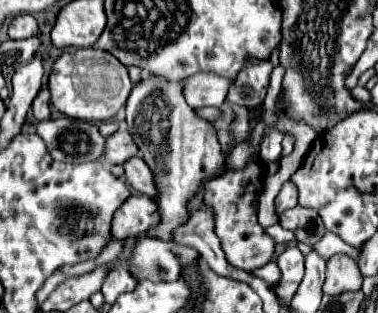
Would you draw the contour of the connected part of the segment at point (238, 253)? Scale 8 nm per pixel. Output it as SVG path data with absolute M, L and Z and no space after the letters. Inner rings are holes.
M254 157L244 169L226 169L220 177L206 181L204 203L214 211L214 231L220 237L226 259L244 271L266 265L274 255L274 239L258 223L258 197L266 179L264 163Z

